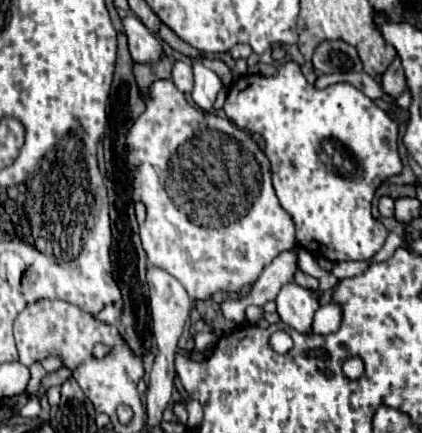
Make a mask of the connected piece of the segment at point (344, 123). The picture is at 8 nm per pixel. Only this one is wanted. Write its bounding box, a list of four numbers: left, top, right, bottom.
[224,61,400,261]

